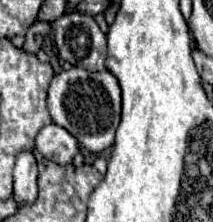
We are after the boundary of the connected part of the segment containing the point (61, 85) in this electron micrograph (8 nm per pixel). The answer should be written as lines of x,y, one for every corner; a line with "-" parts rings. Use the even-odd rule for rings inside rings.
72,66
54,76
48,90
48,110
52,120
66,128
90,152
104,152
114,142
116,126
120,124
120,84
110,70
90,72
82,66

